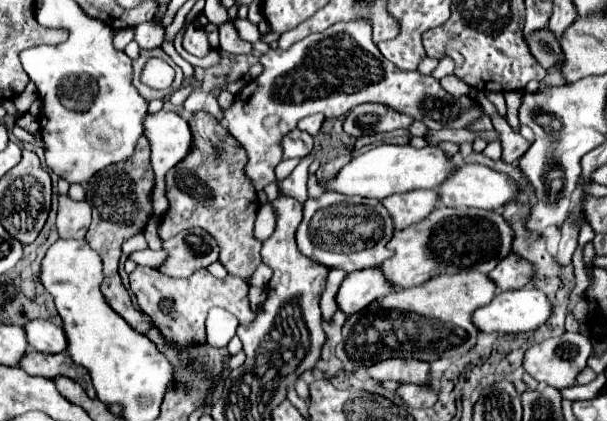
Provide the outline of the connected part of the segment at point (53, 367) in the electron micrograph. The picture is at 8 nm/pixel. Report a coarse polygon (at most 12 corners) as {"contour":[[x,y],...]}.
{"contour":[[29,349],[19,363],[31,375],[77,381],[97,399],[89,371],[67,353]]}

